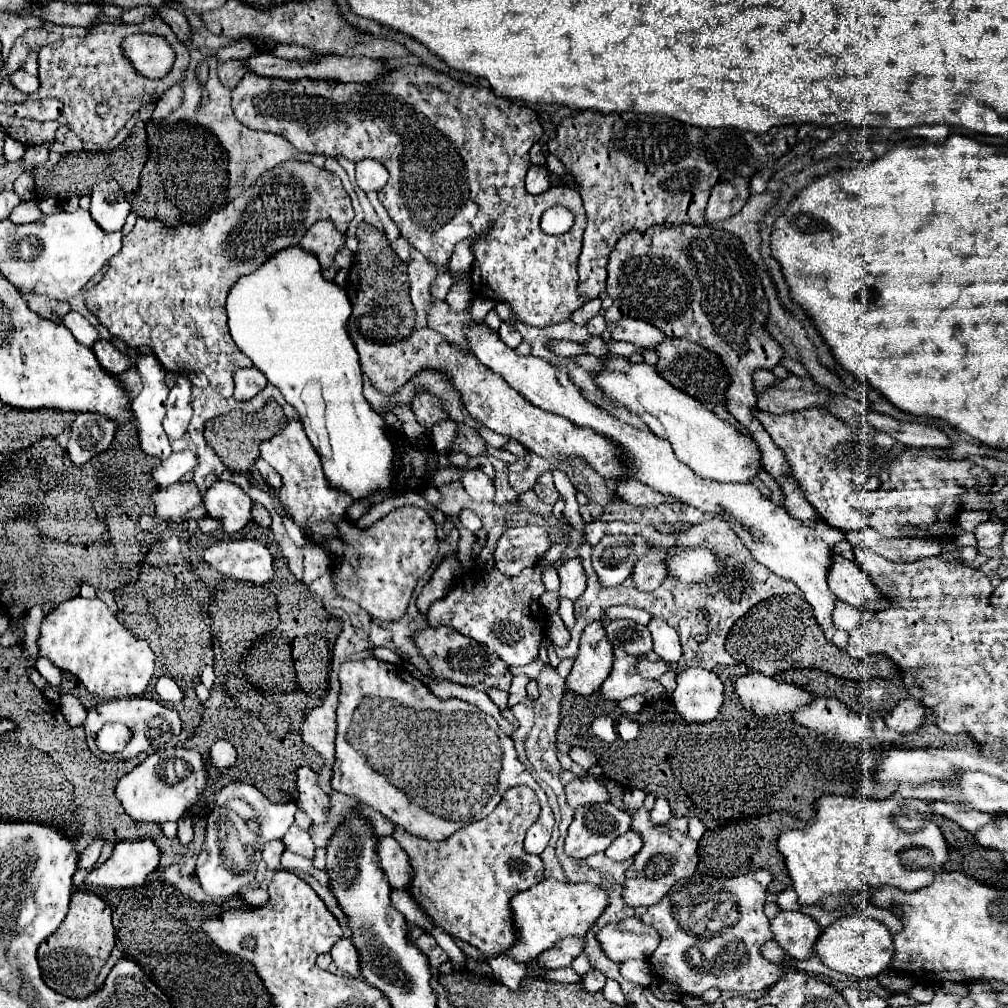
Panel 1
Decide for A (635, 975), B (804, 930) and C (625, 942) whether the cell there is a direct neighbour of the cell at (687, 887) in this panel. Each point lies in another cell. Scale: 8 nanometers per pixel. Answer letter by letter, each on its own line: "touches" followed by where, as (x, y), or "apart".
A: touches (652, 968)
B: touches (771, 930)
C: touches (656, 931)

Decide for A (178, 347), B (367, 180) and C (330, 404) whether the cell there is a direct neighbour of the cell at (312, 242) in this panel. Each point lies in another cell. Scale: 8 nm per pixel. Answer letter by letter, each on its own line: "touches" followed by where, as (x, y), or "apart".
A: touches (315, 223)
B: apart
C: touches (314, 255)

